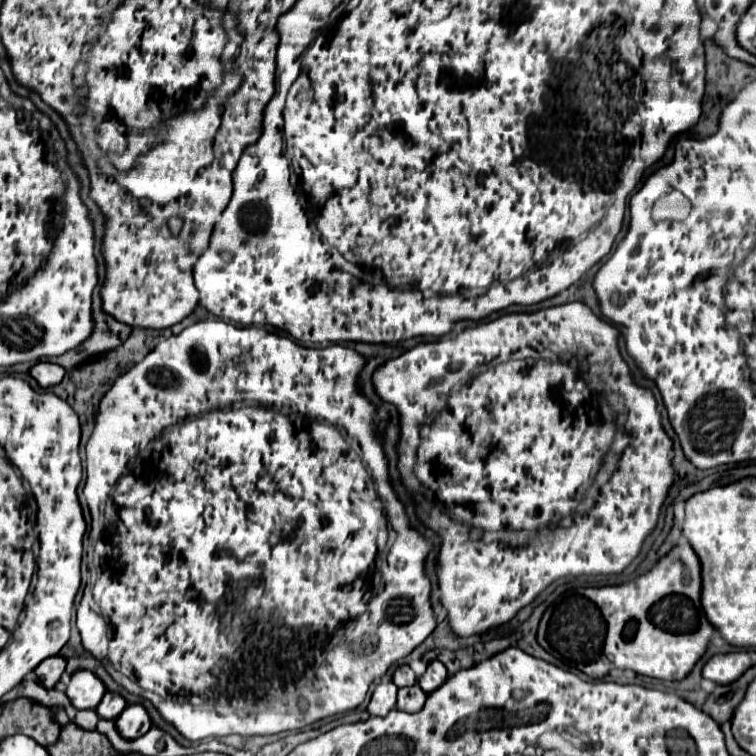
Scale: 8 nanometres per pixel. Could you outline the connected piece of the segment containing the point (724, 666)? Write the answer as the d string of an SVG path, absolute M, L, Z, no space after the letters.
M731 652L717 654L703 666L703 678L713 680L717 684L731 684L751 666L749 652Z

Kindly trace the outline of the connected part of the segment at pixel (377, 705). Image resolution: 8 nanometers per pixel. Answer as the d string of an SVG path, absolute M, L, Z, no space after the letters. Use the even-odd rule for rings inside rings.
M381 682L367 706L367 712L371 716L387 716L389 710L395 708L395 698L397 698L397 686L393 682Z

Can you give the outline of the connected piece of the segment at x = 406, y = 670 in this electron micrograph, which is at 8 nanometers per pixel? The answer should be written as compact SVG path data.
M403 664L403 666L399 666L399 668L395 670L393 682L395 682L399 688L403 688L403 686L413 686L413 684L417 684L417 676L415 676L415 672L413 672L407 664Z

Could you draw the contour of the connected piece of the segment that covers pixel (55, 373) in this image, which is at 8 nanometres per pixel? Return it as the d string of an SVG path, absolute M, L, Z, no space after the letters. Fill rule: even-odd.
M39 362L29 370L29 374L37 380L37 384L41 388L51 388L63 380L65 370L57 364L51 364L51 362Z

